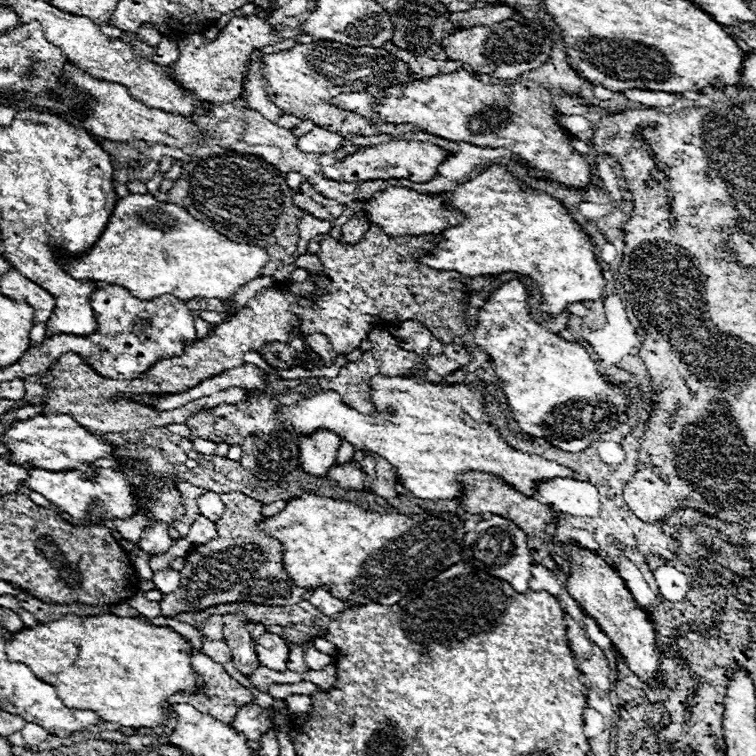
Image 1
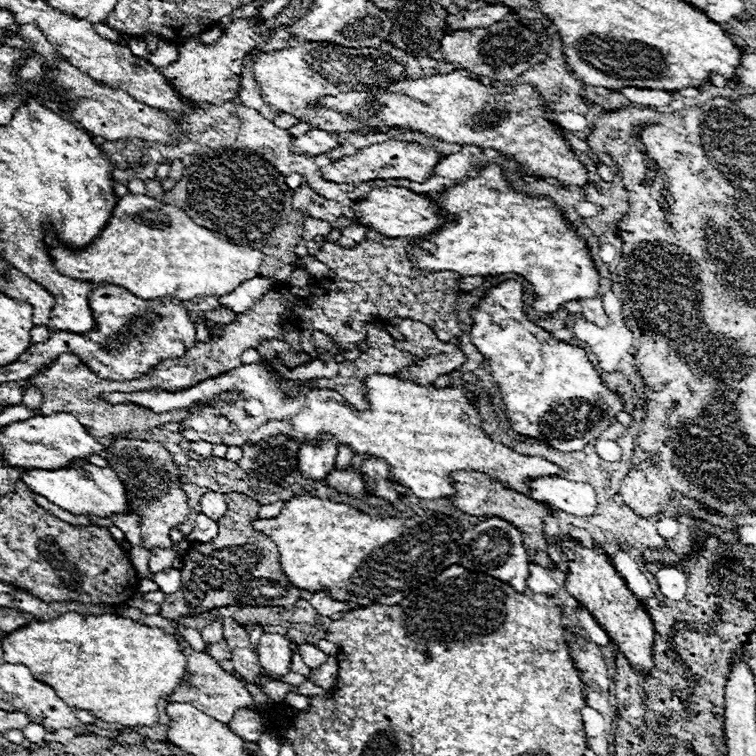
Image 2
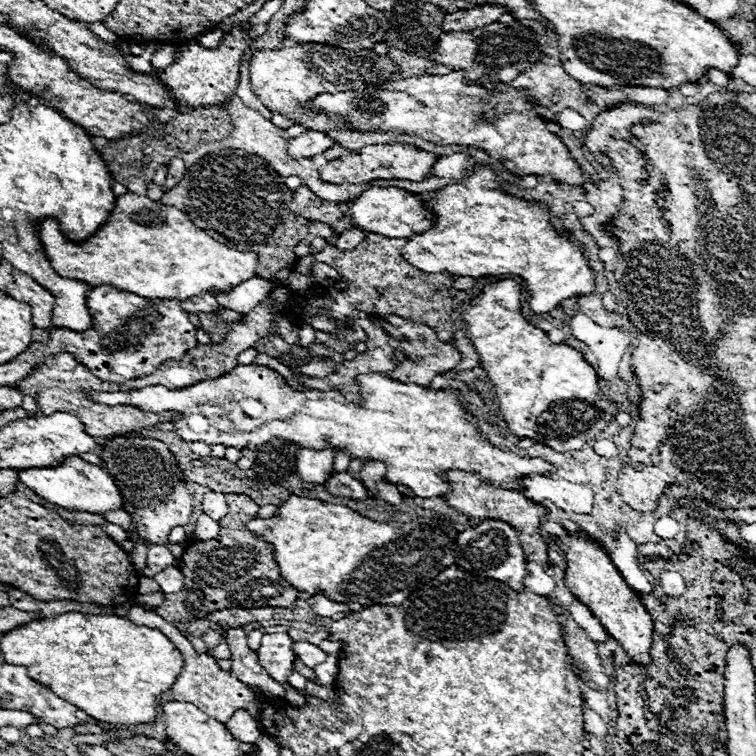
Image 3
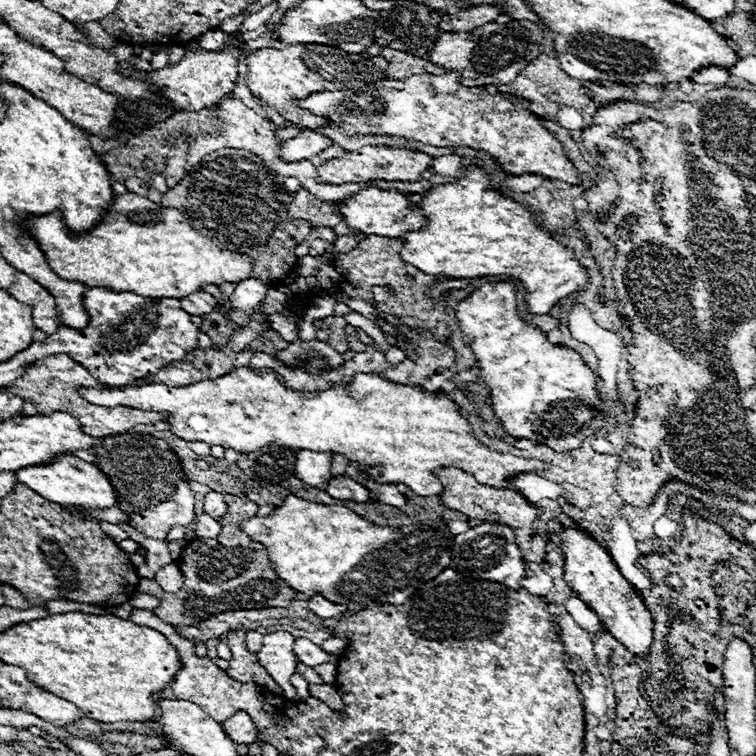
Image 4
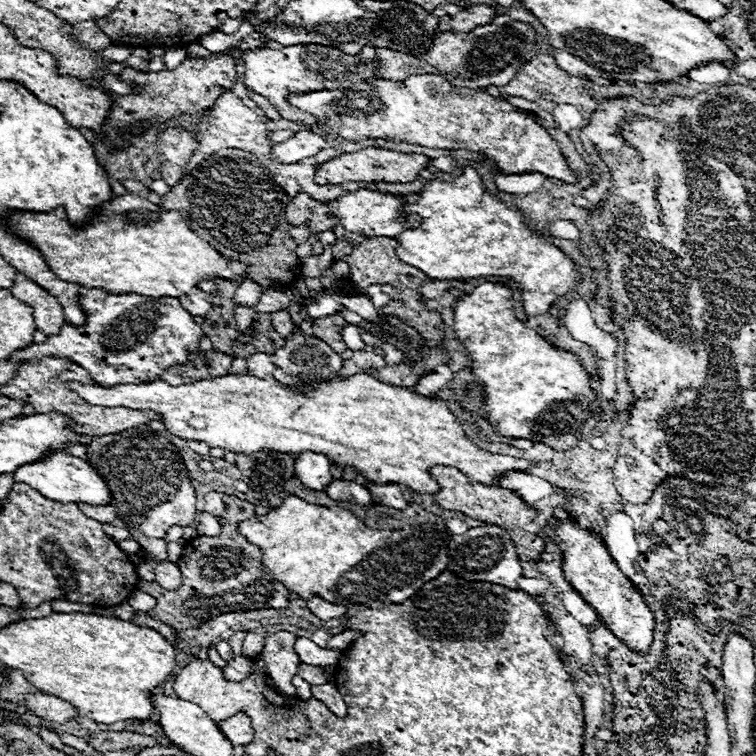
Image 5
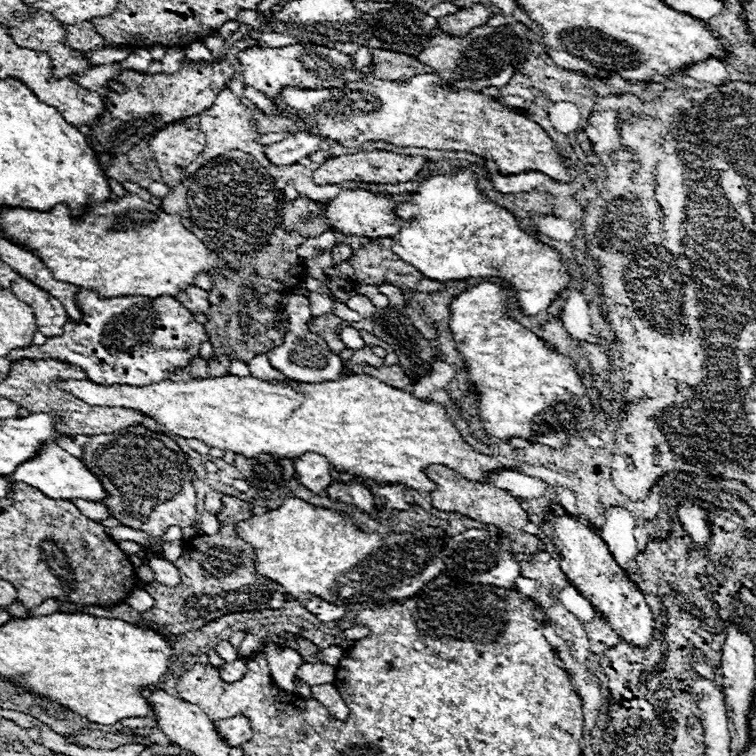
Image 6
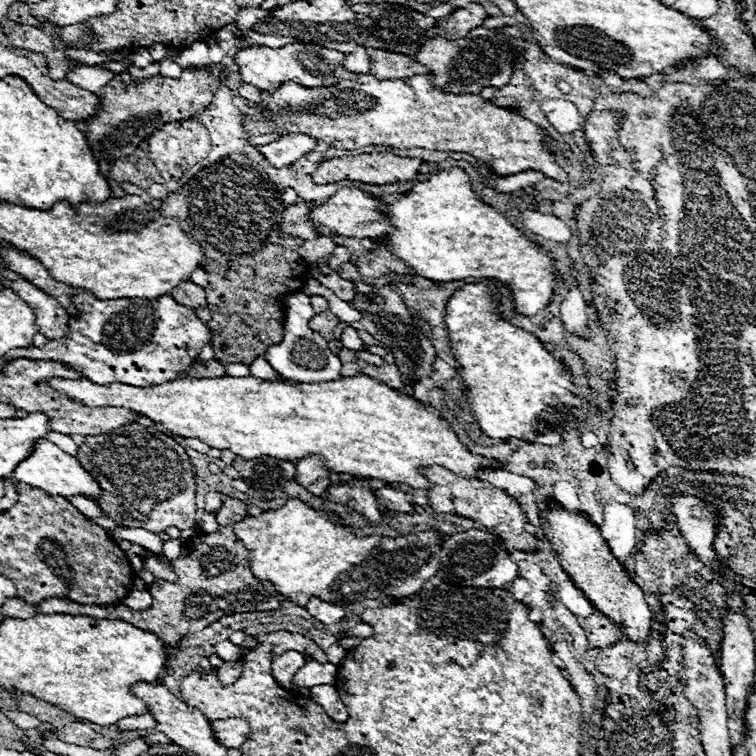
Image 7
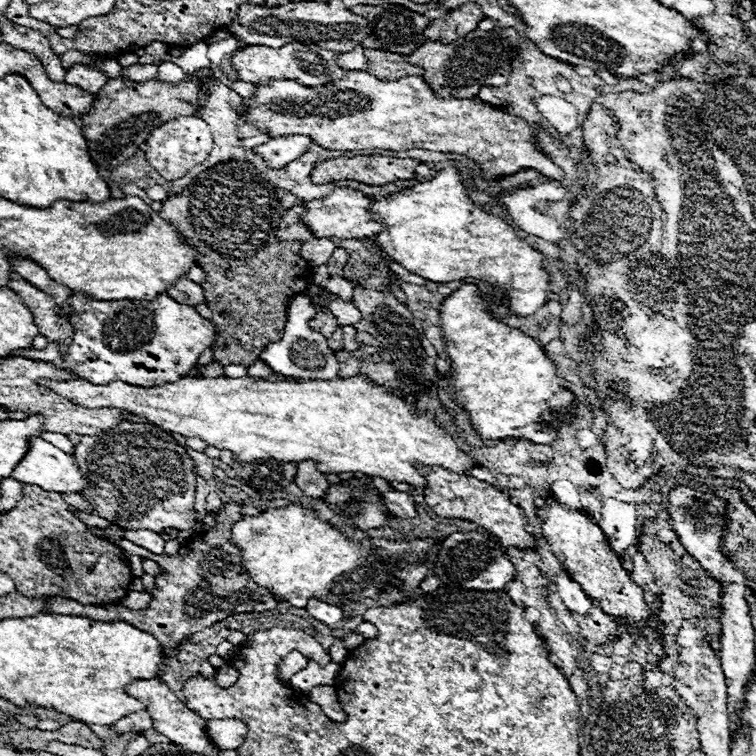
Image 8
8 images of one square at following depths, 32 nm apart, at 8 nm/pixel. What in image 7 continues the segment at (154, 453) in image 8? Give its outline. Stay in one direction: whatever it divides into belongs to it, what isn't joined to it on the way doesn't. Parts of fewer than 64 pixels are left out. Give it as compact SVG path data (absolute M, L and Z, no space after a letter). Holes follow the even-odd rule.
M142 424L122 426L108 434L88 436L80 446L78 460L102 486L102 496L96 502L120 526L144 528L156 536L170 526L180 530L196 526L194 468L172 436Z

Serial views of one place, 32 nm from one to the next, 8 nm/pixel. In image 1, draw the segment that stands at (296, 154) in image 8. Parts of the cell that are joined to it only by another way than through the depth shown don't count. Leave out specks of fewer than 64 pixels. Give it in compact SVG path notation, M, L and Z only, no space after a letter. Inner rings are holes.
M316 126L314 130L310 130L308 134L304 134L298 140L298 146L300 146L302 152L316 152L316 154L334 152L334 150L342 148L344 144L346 144L346 140L338 132L324 130L320 126Z

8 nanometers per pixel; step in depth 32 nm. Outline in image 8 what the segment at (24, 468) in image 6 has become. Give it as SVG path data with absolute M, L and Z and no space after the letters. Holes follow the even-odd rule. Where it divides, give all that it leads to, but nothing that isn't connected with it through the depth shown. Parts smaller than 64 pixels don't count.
M42 438L30 440L30 450L22 458L22 462L18 462L18 466L14 468L12 478L16 478L18 482L24 482L24 484L40 486L42 490L56 492L56 494L78 494L78 492L84 492L90 486L86 482L86 476L78 470L74 456L62 452L60 448L56 448L54 444L50 444Z

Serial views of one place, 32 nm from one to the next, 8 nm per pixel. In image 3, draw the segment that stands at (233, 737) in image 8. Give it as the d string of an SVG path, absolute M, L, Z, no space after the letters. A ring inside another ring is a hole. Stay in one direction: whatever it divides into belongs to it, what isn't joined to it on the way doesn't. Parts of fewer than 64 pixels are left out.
M238 710L228 722L226 728L242 742L250 742L254 744L260 734L262 734L262 726L258 724L258 720L248 712L248 710Z

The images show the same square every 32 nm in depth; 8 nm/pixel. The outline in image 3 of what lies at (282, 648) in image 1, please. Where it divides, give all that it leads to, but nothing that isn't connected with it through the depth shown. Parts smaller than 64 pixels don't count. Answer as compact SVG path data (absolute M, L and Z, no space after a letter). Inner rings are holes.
M264 634L262 644L256 650L260 666L278 682L286 684L286 676L292 674L294 664L294 652L292 652L292 640L288 634Z

